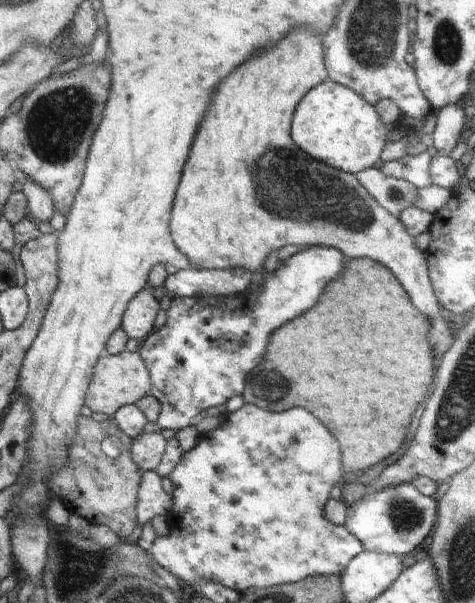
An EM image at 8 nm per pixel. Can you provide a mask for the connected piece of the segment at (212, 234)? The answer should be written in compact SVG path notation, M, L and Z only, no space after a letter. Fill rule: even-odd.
M297 28L297 30L293 30L293 32L289 32L287 34L287 38L283 40L279 40L273 48L267 48L267 50L261 50L261 52L255 52L253 54L253 58L249 58L249 62L243 62L241 66L237 66L237 70L233 72L233 74L229 74L229 78L225 78L225 82L221 82L221 86L217 86L217 94L213 94L213 106L209 106L209 118L205 118L205 122L201 122L201 134L197 134L197 142L193 142L193 150L189 152L189 166L185 166L185 182L181 182L181 194L177 194L177 214L173 214L173 238L177 238L177 246L181 246L181 252L183 254L189 254L189 258L193 258L193 260L190 260L192 262L192 268L195 269L203 269L199 268L199 266L205 266L205 269L209 268L237 268L237 266L247 266L250 270L252 270L253 273L259 273L259 274L264 274L265 270L262 270L262 266L264 262L266 261L267 255L271 252L271 250L278 250L283 247L287 246L289 244L297 244L297 246L304 246L308 247L311 245L321 245L324 247L333 247L336 248L337 250L340 250L348 259L354 259L357 257L369 257L370 259L373 259L374 261L381 262L382 265L385 265L388 267L390 271L394 275L396 275L396 278L401 281L401 286L405 286L405 290L409 290L409 298L413 298L413 306L417 306L417 310L421 310L427 318L430 320L430 326L431 328L429 329L429 344L433 346L433 354L435 358L438 358L440 360L441 357L444 356L445 353L448 352L449 349L452 348L452 344L454 341L454 334L451 333L451 328L449 327L449 324L447 321L445 321L445 317L443 316L443 311L441 306L441 302L439 302L437 298L437 294L435 293L435 288L432 286L432 281L431 281L431 275L428 270L428 261L427 261L427 255L425 253L422 253L418 250L413 237L409 234L407 229L405 228L405 225L401 222L400 219L395 218L392 214L389 214L385 208L382 206L379 206L377 202L375 202L375 199L363 188L363 185L355 178L355 175L353 173L346 173L345 171L339 170L339 169L334 169L333 167L327 166L324 162L318 161L318 160L313 160L312 155L307 154L307 152L303 152L301 148L297 148L295 144L293 144L293 140L291 140L291 136L289 136L289 128L291 128L291 118L293 116L293 113L295 112L296 108L299 108L300 101L303 100L305 96L313 88L315 88L317 85L321 84L323 81L328 80L328 69L327 66L324 62L324 57L325 57L325 50L323 50L324 45L321 46L321 36L319 34L315 34L313 30L307 30L307 28ZM263 152L273 152L271 156L267 156L267 162L277 162L275 166L269 166L269 172L267 172L267 168L265 168L265 172L261 172L261 168L257 166L257 162L259 160L263 160L265 158L265 154Z

